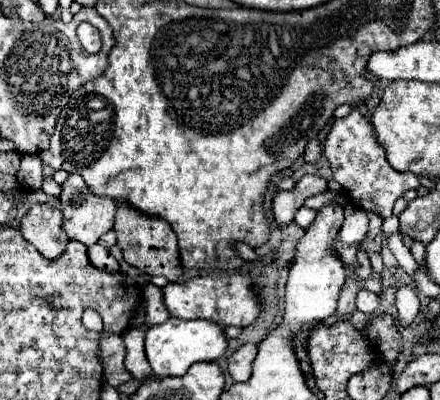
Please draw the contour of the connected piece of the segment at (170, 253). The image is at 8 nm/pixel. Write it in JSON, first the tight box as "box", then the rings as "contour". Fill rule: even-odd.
{"box":[115,202,183,282],"contour":[[[119,202],[117,204],[117,218],[115,218],[115,232],[117,232],[117,246],[123,252],[123,258],[129,266],[135,266],[139,270],[143,270],[145,274],[151,276],[163,276],[169,282],[177,280],[183,272],[181,272],[181,256],[179,256],[179,246],[177,246],[177,236],[173,232],[173,228],[161,220],[161,218],[153,218],[153,216],[145,216],[137,210],[133,210],[131,206]]]}

